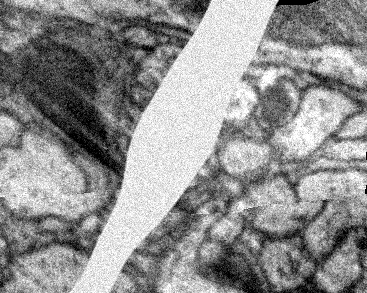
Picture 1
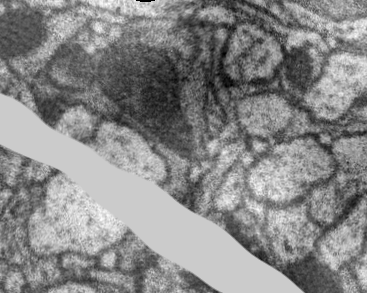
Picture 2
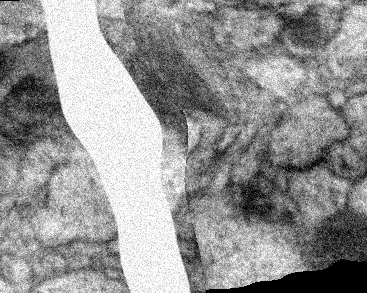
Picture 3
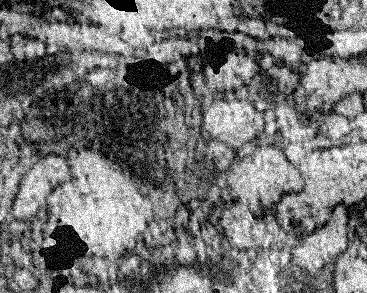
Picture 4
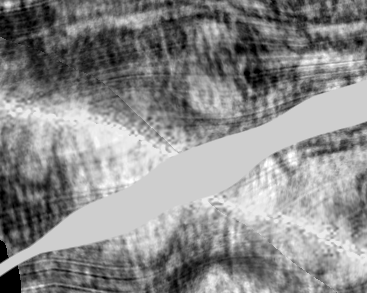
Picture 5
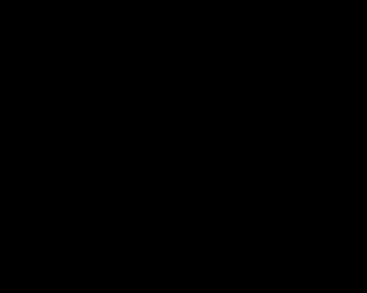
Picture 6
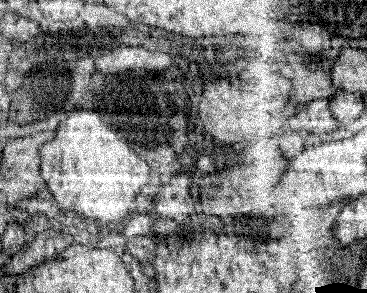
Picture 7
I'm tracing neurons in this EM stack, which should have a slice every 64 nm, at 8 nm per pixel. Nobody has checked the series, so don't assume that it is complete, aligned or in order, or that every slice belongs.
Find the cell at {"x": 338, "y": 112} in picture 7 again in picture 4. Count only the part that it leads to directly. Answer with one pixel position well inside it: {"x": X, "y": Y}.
{"x": 353, "y": 105}

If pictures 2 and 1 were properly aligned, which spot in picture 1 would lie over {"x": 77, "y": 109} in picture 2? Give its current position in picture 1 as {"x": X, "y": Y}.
{"x": 0, "y": 115}

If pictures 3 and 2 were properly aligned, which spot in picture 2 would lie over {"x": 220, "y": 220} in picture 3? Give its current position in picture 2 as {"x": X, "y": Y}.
{"x": 172, "y": 289}

